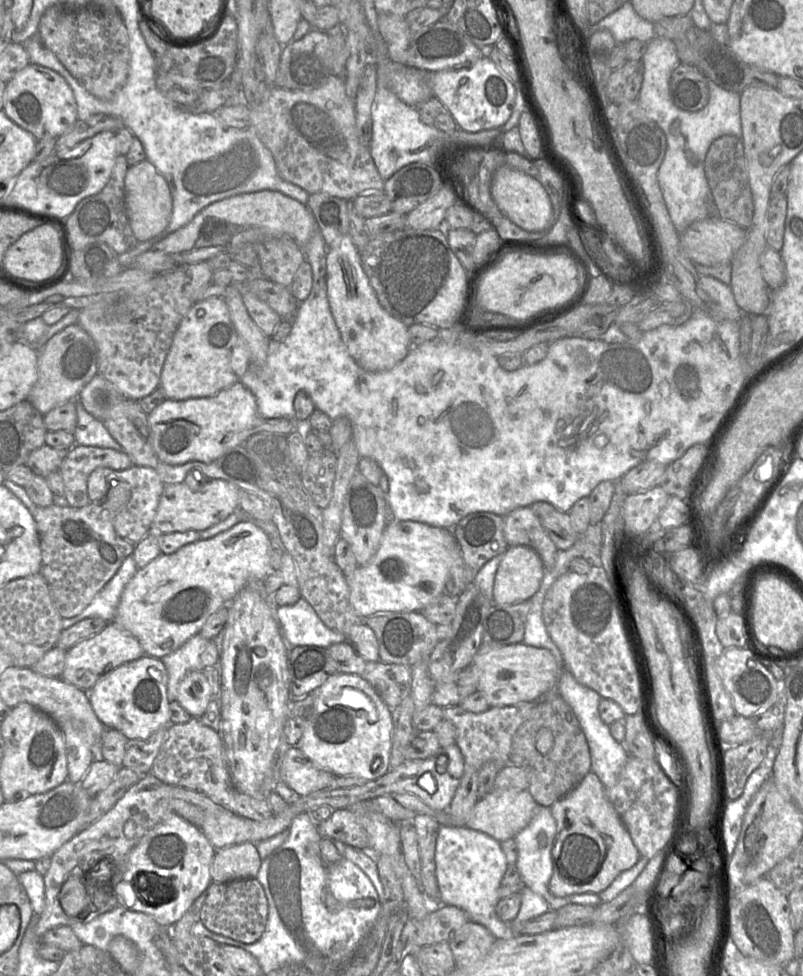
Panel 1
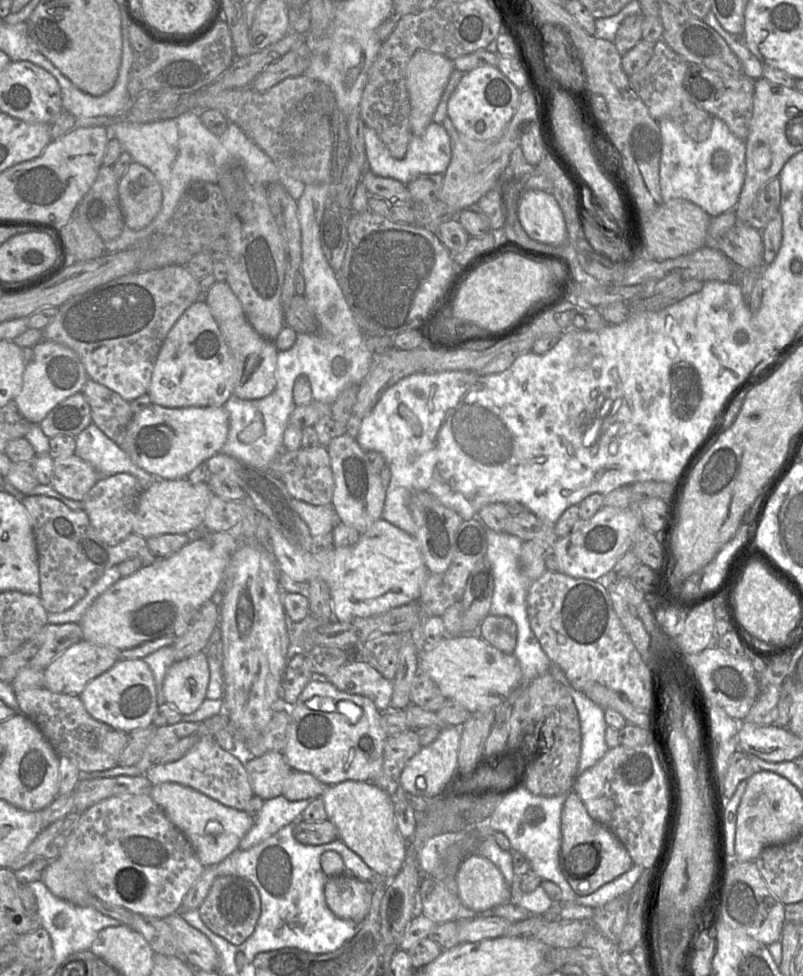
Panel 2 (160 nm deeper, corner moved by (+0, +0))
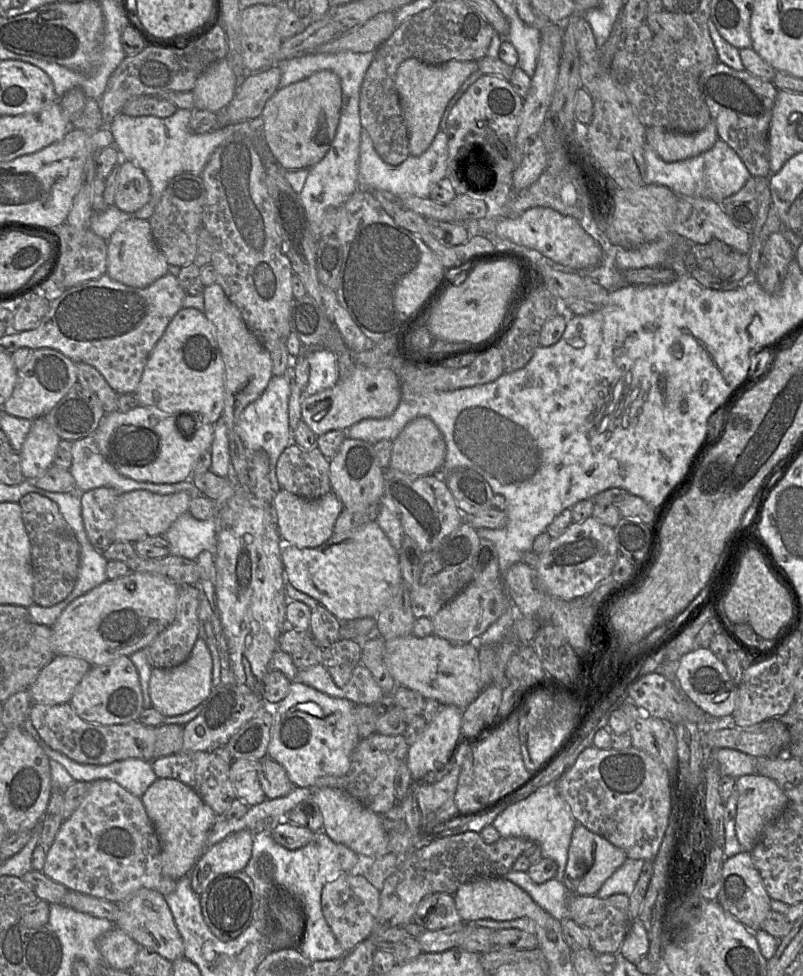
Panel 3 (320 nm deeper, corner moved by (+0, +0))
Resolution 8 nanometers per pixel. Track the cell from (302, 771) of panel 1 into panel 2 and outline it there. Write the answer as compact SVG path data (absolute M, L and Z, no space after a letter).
M270 751L258 757L247 757L244 766L254 795L268 800L282 795L292 769L282 752Z

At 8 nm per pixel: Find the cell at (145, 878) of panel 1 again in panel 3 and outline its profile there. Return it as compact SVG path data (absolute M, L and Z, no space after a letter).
M99 779L90 782L89 790L79 807L74 811L69 819L64 820L53 843L46 849L46 860L42 872L53 881L64 885L68 890L76 891L85 895L111 901L114 903L120 903L124 901L133 893L142 888L153 889L161 893L163 896L167 896L173 893L177 886L177 881L164 876L162 873L161 847L159 839L156 834L155 828L146 813L141 798L134 796L116 782L105 779Z

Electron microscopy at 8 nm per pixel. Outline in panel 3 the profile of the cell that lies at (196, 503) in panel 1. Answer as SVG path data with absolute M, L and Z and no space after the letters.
M134 490L120 494L114 507L114 541L135 543L146 537L163 535L181 514L188 511L190 500L190 494L185 491L159 495Z

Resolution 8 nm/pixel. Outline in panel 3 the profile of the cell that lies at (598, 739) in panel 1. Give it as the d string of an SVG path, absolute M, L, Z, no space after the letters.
M554 782L539 788L524 800L508 806L495 818L492 825L503 838L516 837L538 843L542 858L551 859L557 864L554 879L564 884L568 849L576 823L569 805L557 790L557 782Z

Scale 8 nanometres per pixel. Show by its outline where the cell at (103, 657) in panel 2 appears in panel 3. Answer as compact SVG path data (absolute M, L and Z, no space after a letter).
M56 655L40 671L28 689L33 703L44 705L69 703L74 690L91 667L84 659Z

